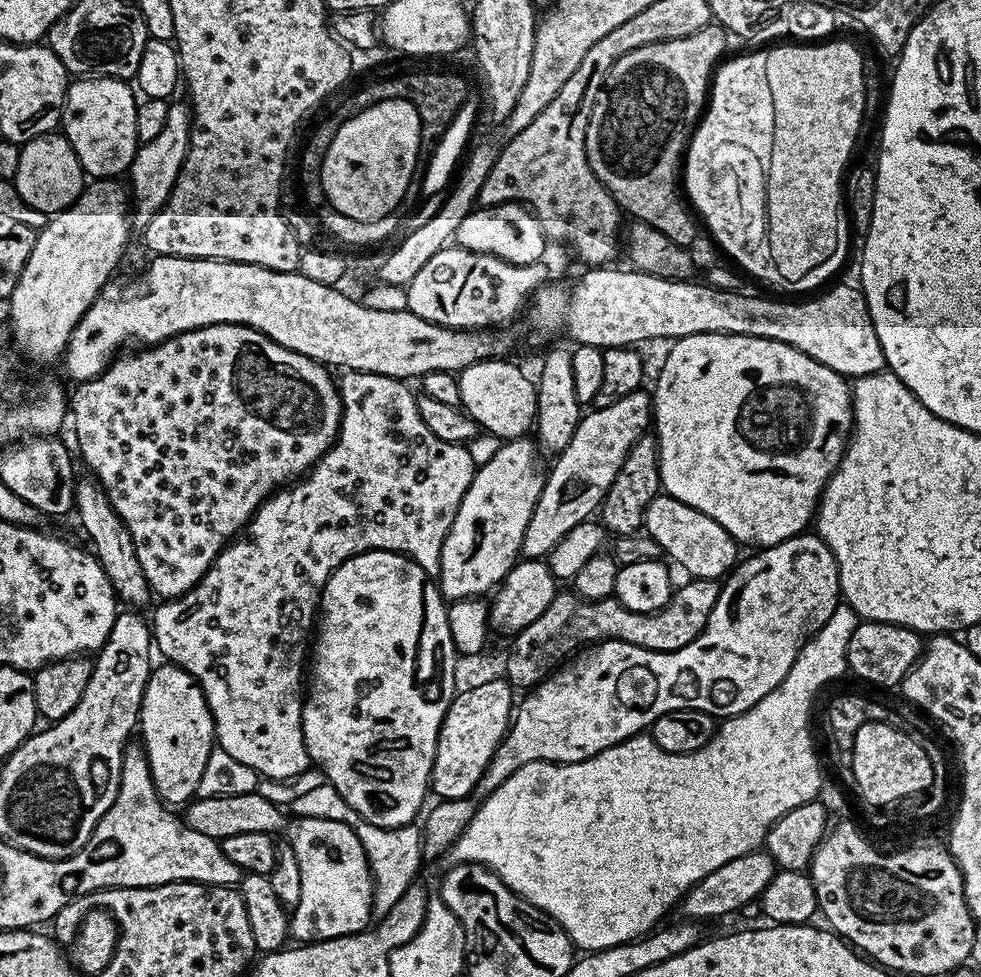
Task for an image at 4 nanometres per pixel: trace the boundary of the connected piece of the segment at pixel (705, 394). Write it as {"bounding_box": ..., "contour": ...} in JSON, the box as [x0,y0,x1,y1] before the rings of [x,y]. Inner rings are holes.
{"bounding_box":[651,332,854,548],"contour":[[[711,332],[681,336],[669,348],[672,349],[669,350],[668,357],[660,368],[660,377],[656,380],[656,392],[651,393],[654,435],[660,451],[660,483],[663,491],[678,502],[686,502],[686,506],[694,506],[694,510],[702,510],[702,514],[714,518],[714,522],[724,527],[741,545],[756,544],[752,546],[769,548],[772,544],[781,544],[791,536],[801,535],[807,529],[804,527],[813,523],[820,495],[824,493],[824,488],[839,466],[840,459],[844,457],[844,450],[854,432],[852,390],[849,381],[830,370],[830,366],[822,366],[822,362],[818,362],[810,354],[802,354],[802,350],[781,340]]]}

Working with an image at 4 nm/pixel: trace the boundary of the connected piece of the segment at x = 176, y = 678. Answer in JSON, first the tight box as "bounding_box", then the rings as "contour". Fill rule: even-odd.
{"bounding_box":[139,662,216,805],"contour":[[[169,662],[157,663],[148,673],[148,681],[144,687],[144,697],[140,703],[139,735],[144,735],[142,747],[148,755],[148,765],[152,775],[152,784],[156,787],[156,795],[165,805],[187,805],[196,796],[198,782],[202,782],[202,770],[206,770],[206,758],[210,758],[216,744],[215,722],[211,710],[199,682],[187,670]]]}

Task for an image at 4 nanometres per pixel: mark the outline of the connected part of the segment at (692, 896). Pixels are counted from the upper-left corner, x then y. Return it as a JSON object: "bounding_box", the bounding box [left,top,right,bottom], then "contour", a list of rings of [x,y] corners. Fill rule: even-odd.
{"bounding_box":[678,850,777,922],"contour":[[[766,850],[742,854],[726,862],[726,866],[718,866],[714,874],[706,874],[706,878],[702,878],[700,884],[694,885],[685,894],[678,905],[679,911],[684,911],[688,915],[685,917],[692,922],[705,922],[704,920],[712,920],[715,916],[728,916],[731,912],[739,913],[744,904],[757,899],[764,893],[770,878],[774,878],[777,870],[772,855]]]}

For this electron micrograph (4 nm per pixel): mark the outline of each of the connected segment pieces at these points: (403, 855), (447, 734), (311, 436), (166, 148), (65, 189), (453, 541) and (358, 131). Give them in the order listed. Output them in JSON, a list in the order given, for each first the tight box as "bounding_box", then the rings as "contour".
[{"bounding_box":[292,782,422,913],"contour":[[[319,782],[313,788],[300,792],[292,800],[292,808],[297,817],[313,816],[314,818],[330,818],[334,822],[346,822],[358,834],[368,859],[368,866],[372,869],[372,883],[374,885],[374,908],[377,913],[388,912],[402,898],[402,894],[417,879],[416,871],[422,861],[422,832],[415,823],[405,824],[402,828],[379,828],[362,818],[348,805],[346,798],[334,790],[334,786],[327,782]]]},{"bounding_box":[431,678,514,800],"contour":[[[491,678],[482,686],[452,697],[438,734],[432,767],[431,795],[440,800],[465,800],[476,790],[486,766],[508,734],[514,715],[514,689],[507,679]]]},{"bounding_box":[70,324,342,598],"contour":[[[245,324],[202,326],[136,351],[140,352],[133,356],[121,355],[104,369],[101,376],[77,383],[73,387],[76,389],[70,392],[70,420],[71,423],[72,420],[76,423],[76,444],[80,447],[81,458],[93,472],[89,473],[108,495],[108,501],[114,506],[118,518],[122,518],[126,530],[130,532],[134,550],[138,554],[138,563],[142,565],[142,574],[148,579],[149,589],[155,595],[157,592],[160,598],[180,597],[204,577],[218,553],[247,525],[273,492],[311,472],[312,467],[336,443],[342,411],[340,390],[334,376],[332,380],[333,373],[325,365],[274,342],[266,334],[248,328]]]},{"bounding_box":[130,103,192,218],"contour":[[[169,103],[168,113],[166,114],[166,126],[162,126],[158,138],[154,138],[150,142],[140,144],[136,150],[136,157],[132,160],[130,169],[130,177],[132,176],[132,192],[130,188],[130,200],[134,205],[134,212],[143,218],[151,218],[155,212],[159,212],[168,202],[168,195],[172,193],[172,187],[176,185],[178,174],[184,165],[184,159],[188,153],[190,146],[190,138],[192,137],[192,109],[187,103],[175,104]]]},{"bounding_box":[14,134,86,214],"contour":[[[49,134],[30,140],[21,147],[18,174],[14,183],[18,194],[22,194],[27,204],[43,212],[55,214],[76,202],[76,197],[85,187],[86,173],[63,135]]]},{"bounding_box":[438,438,546,601],"contour":[[[521,438],[501,443],[498,454],[477,467],[442,542],[438,587],[445,601],[491,593],[521,559],[522,538],[526,526],[530,526],[530,514],[534,514],[546,475],[540,458],[537,445],[531,439]]]},{"bounding_box":[320,100,420,222],"contour":[[[383,100],[350,118],[334,134],[324,165],[320,167],[322,191],[329,204],[357,222],[382,220],[401,207],[406,190],[413,183],[412,171],[417,171],[420,154],[420,119],[418,110],[408,100]]]}]

